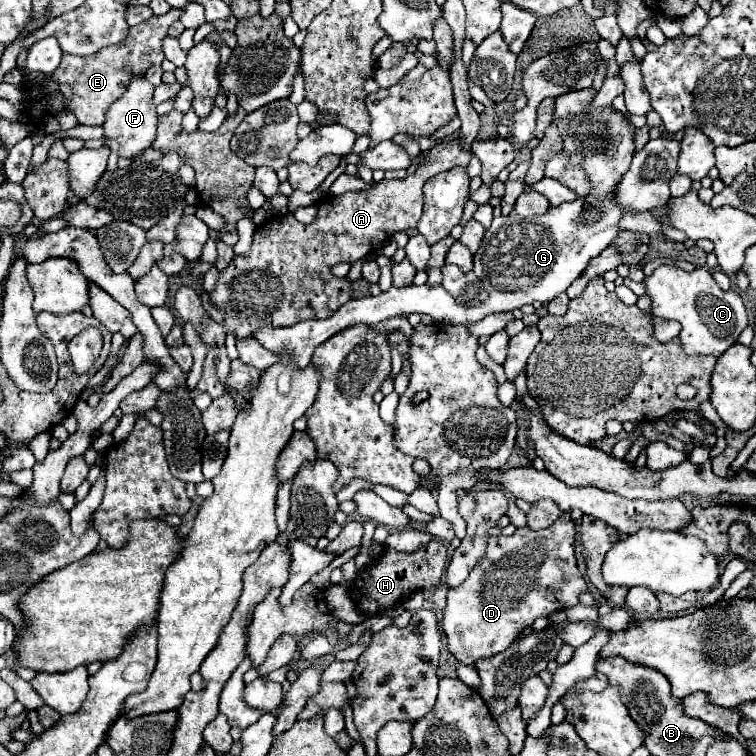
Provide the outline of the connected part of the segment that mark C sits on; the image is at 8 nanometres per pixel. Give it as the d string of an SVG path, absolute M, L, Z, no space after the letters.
M659 265L643 279L643 285L651 299L651 313L681 323L679 339L687 355L701 353L719 357L727 347L737 343L739 333L747 327L747 311L739 293L735 289L721 291L705 267L695 267L687 273L677 265Z

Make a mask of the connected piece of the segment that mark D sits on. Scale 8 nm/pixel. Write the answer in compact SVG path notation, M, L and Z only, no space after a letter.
M563 513L551 527L541 531L523 527L517 529L511 537L489 537L485 557L473 567L469 577L459 587L449 589L447 593L447 605L443 609L443 631L447 635L447 647L453 657L463 665L473 665L481 657L491 657L505 651L525 627L533 625L537 617L549 617L555 611L579 603L579 595L587 591L587 585L577 569L573 549L575 523L569 519L569 513Z

